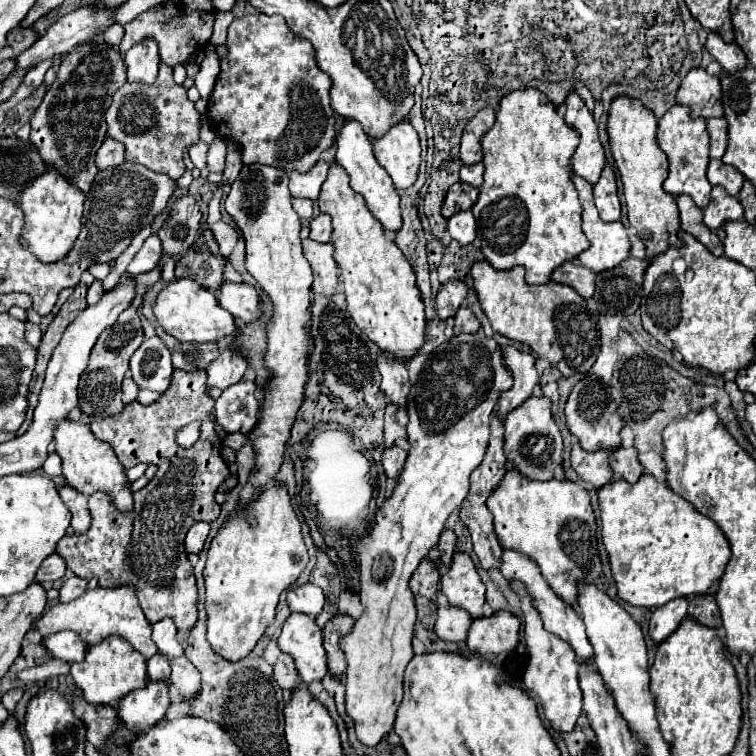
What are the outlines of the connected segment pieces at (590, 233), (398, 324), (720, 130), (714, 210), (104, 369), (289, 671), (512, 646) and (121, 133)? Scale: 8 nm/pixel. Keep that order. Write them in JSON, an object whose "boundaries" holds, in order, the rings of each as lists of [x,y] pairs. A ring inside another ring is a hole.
{"boundaries":[[[[572,176],[572,182],[576,184],[576,190],[580,194],[580,202],[582,202],[582,228],[584,228],[584,234],[586,238],[590,240],[590,248],[584,250],[576,262],[594,270],[594,272],[604,272],[604,270],[610,270],[610,268],[616,268],[620,266],[628,256],[630,256],[630,240],[628,240],[628,234],[626,234],[626,228],[622,222],[614,222],[614,224],[606,224],[600,220],[598,216],[598,210],[594,206],[594,198],[592,198],[592,184],[586,182],[584,178],[580,176]]],[[[336,162],[328,170],[328,178],[322,184],[322,192],[318,198],[318,208],[332,218],[332,244],[338,246],[334,252],[334,260],[340,268],[342,288],[348,302],[348,312],[356,326],[374,342],[382,352],[378,358],[378,370],[382,374],[382,392],[396,402],[398,406],[406,406],[406,396],[410,392],[406,360],[418,352],[424,344],[424,304],[414,284],[414,270],[408,260],[398,252],[398,246],[386,240],[382,224],[378,224],[368,212],[362,196],[358,196],[350,184],[348,174]],[[364,212],[366,212],[366,228],[364,228]],[[340,242],[340,244],[336,244]],[[404,360],[404,362],[402,362]]],[[[710,118],[708,120],[710,134],[710,158],[722,158],[728,146],[728,122],[726,118]]],[[[720,186],[712,188],[712,198],[708,208],[704,210],[704,224],[710,230],[720,228],[726,220],[742,220],[744,216],[744,208],[740,204],[738,198],[730,196],[726,190],[722,190]]],[[[138,296],[134,300],[134,304],[122,312],[122,316],[118,316],[116,324],[106,328],[90,354],[90,364],[84,370],[82,378],[80,378],[80,386],[78,386],[78,396],[80,396],[80,410],[82,412],[90,412],[92,416],[110,416],[110,414],[118,414],[122,412],[124,404],[122,404],[122,378],[128,372],[128,360],[130,356],[138,350],[138,346],[144,340],[142,334],[142,322],[138,316],[138,306],[142,304],[142,296]]],[[[280,654],[278,662],[274,664],[274,680],[282,690],[292,690],[298,686],[300,676],[296,672],[296,666],[290,654]]],[[[494,612],[490,618],[476,618],[468,632],[468,648],[478,654],[514,652],[518,646],[520,620],[512,612]]],[[[160,64],[158,80],[152,86],[134,86],[134,98],[118,98],[116,92],[112,106],[106,112],[108,136],[126,146],[126,160],[142,164],[154,172],[166,172],[174,180],[178,180],[186,170],[182,162],[184,150],[198,142],[198,118],[200,114],[196,112],[194,102],[188,100],[186,88],[174,82],[172,68],[166,64]]]]}

